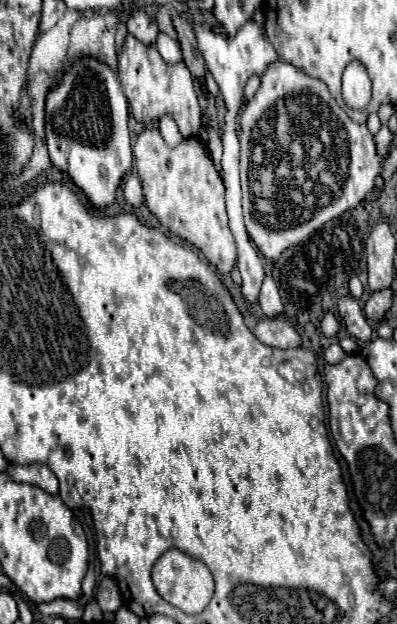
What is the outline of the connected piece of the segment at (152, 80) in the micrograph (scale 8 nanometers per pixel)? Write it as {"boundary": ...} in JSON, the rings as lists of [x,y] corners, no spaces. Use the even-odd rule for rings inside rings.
{"boundary":[[[133,35],[125,37],[125,43],[117,53],[117,63],[117,75],[135,121],[153,123],[159,121],[163,115],[171,115],[183,135],[193,135],[201,129],[201,109],[193,87],[193,77],[185,63],[165,63],[155,47],[143,45]]]}

